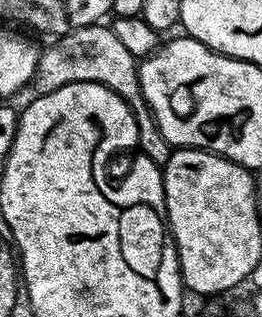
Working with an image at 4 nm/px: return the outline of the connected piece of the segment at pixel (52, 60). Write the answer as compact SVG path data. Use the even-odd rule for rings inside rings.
M92 23L89 27L74 29L70 33L53 38L47 48L41 50L38 65L34 69L30 87L36 95L54 93L54 89L62 89L62 85L71 83L97 83L122 97L131 109L138 125L139 154L150 157L150 161L163 165L172 156L173 147L162 137L162 129L158 129L158 121L142 93L140 69L135 55L118 41L111 26Z

